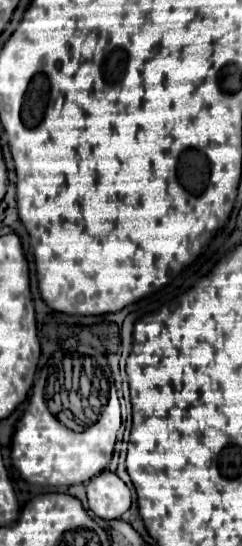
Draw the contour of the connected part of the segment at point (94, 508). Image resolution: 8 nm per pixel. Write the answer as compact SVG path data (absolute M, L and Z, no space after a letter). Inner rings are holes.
M102 471L86 485L88 507L100 519L120 519L132 505L128 485L112 471Z

